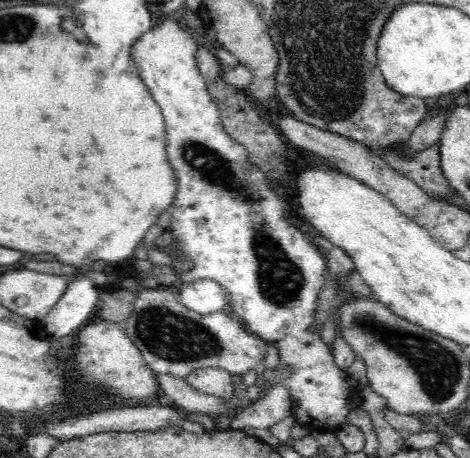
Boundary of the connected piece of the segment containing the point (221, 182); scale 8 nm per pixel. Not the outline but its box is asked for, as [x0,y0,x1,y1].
[130,17,362,430]

